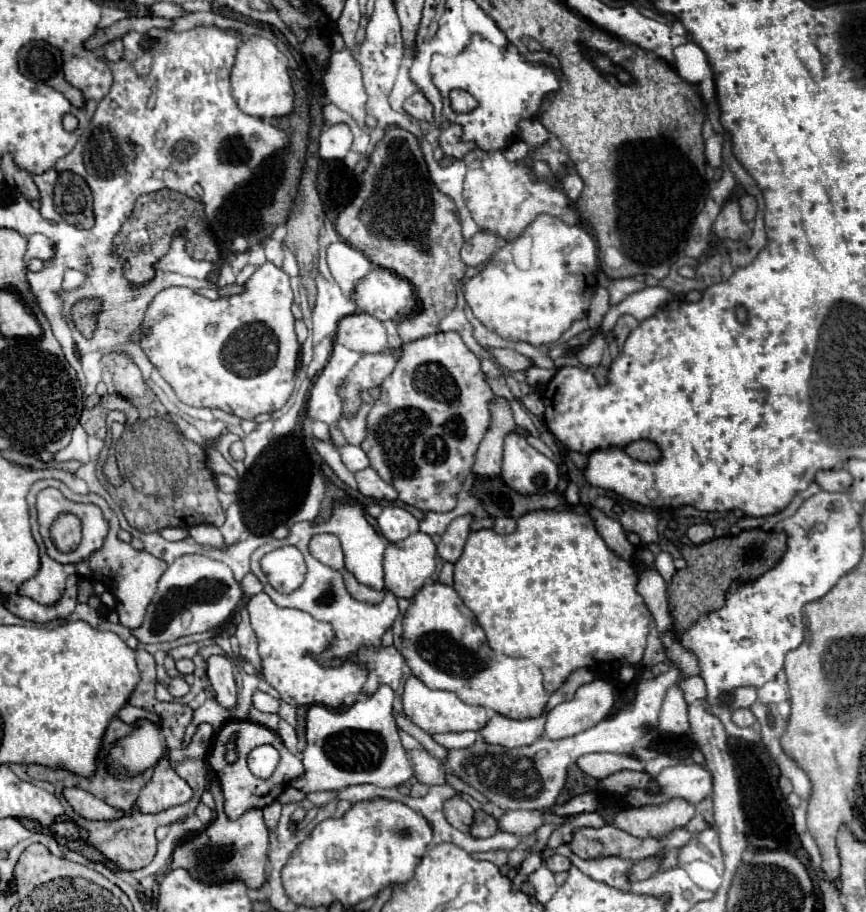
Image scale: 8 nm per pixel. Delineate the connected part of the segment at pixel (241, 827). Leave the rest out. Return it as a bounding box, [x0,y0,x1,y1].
[172,781,268,889]

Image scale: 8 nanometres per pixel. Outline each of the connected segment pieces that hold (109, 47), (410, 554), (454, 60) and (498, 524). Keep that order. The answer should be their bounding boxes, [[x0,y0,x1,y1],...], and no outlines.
[[104,39,124,61],[384,533,436,599],[430,35,560,151],[494,517,516,533]]

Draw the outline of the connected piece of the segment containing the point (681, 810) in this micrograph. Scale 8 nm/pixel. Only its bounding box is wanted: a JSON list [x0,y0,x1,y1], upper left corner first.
[612,801,694,837]

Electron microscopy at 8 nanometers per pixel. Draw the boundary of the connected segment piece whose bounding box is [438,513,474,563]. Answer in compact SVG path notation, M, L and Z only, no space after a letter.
M468 513L468 515L464 515L464 517L456 517L456 519L448 525L448 529L446 529L446 533L442 535L442 541L440 541L440 545L438 545L438 553L440 553L440 557L442 557L444 561L454 563L454 561L462 555L462 549L464 549L464 545L466 545L468 535L470 535L470 525L472 525L472 521L474 521L474 517Z

